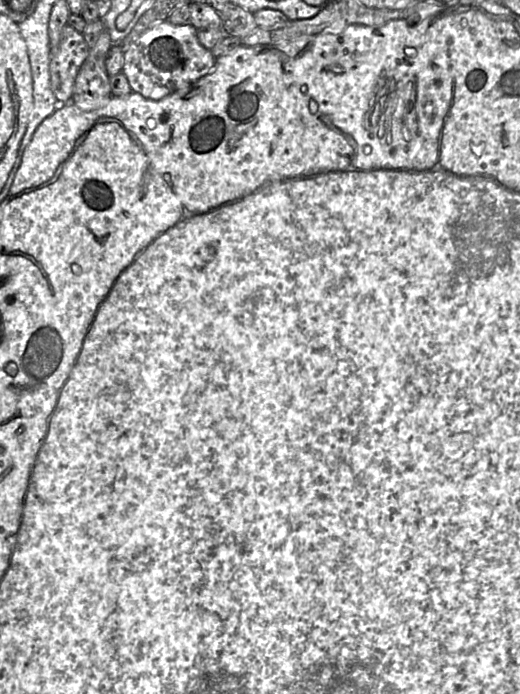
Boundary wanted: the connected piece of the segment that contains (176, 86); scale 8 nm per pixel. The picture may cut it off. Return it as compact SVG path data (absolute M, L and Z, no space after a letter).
M165 20L148 29L128 46L122 73L127 77L133 94L149 100L161 100L200 80L215 64L216 58L200 44L194 26L190 23L173 25Z

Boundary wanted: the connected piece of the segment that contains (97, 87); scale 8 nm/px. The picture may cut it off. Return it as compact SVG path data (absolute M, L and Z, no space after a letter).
M104 28L78 71L70 102L77 106L100 107L113 97L105 64L112 46L110 34Z

